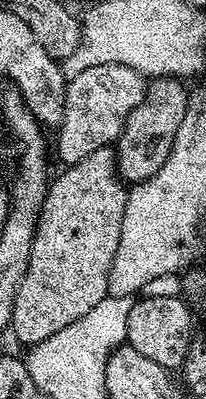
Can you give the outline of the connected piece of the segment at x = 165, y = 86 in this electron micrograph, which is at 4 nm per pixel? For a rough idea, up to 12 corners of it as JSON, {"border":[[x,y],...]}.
{"border":[[177,77],[152,80],[115,144],[126,184],[163,169],[187,113]]}

